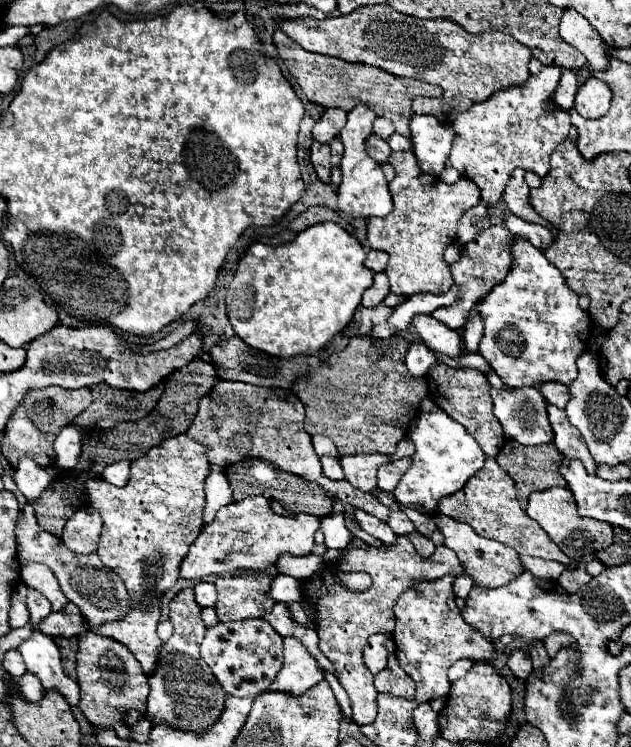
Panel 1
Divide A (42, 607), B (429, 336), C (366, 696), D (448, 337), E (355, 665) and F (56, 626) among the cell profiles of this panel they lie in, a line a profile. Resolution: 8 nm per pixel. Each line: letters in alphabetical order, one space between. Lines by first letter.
A
B D
C E
F

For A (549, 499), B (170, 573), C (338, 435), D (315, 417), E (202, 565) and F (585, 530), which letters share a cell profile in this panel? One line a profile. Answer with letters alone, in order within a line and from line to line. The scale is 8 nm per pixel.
A F
B
C D
E

